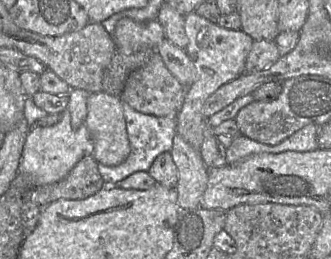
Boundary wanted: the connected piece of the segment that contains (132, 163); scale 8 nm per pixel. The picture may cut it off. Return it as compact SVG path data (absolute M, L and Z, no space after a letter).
M122 101L126 129L130 143L130 153L127 159L117 166L105 166L98 164L98 170L106 186L115 186L133 173L139 171L148 172L154 160L164 152L170 152L173 146L174 136L177 132L176 117L158 117L148 115L133 109L126 101Z

